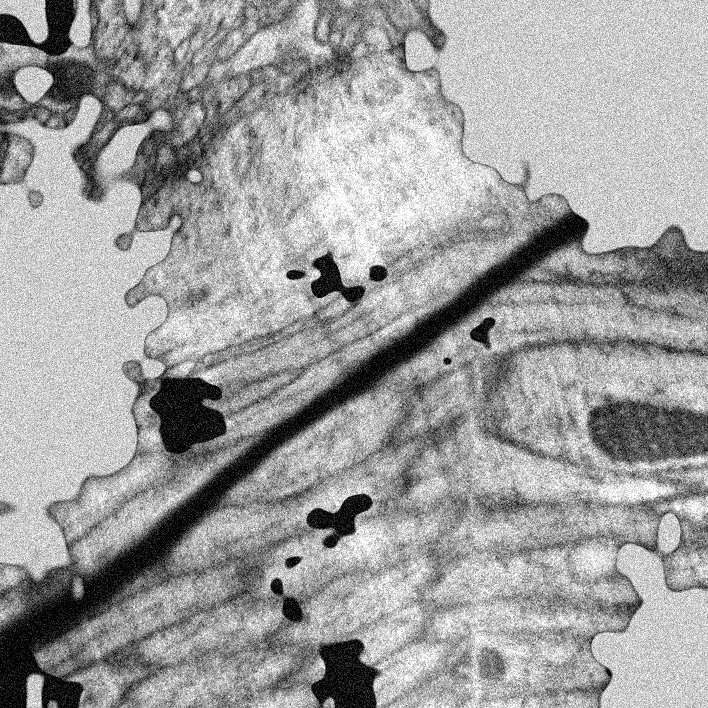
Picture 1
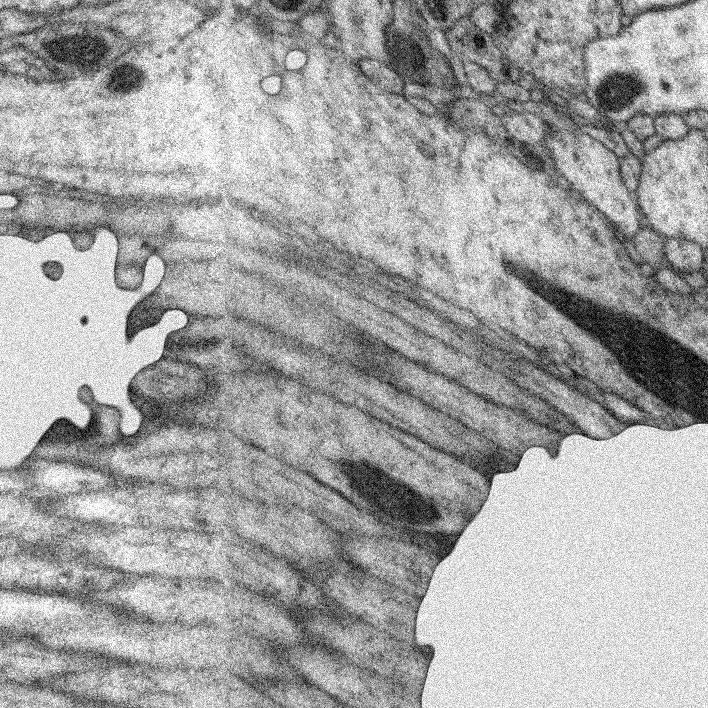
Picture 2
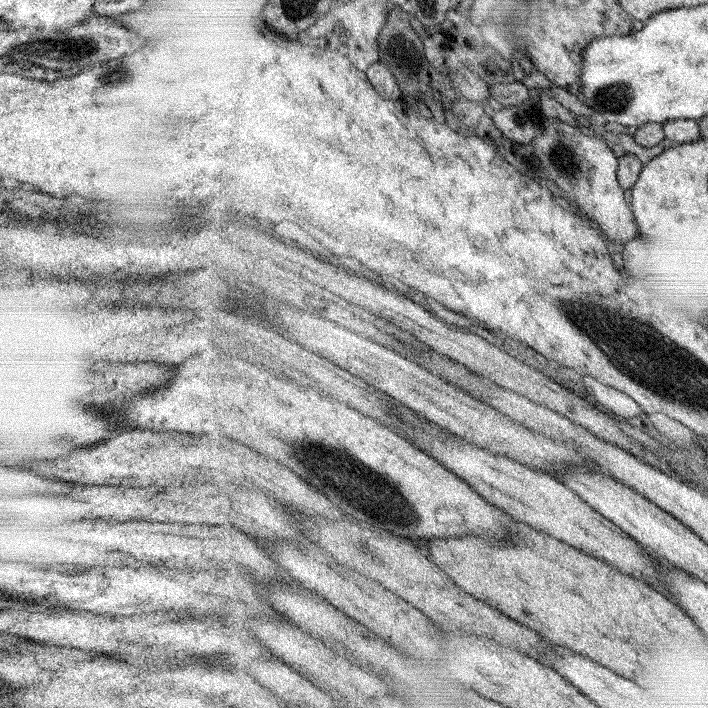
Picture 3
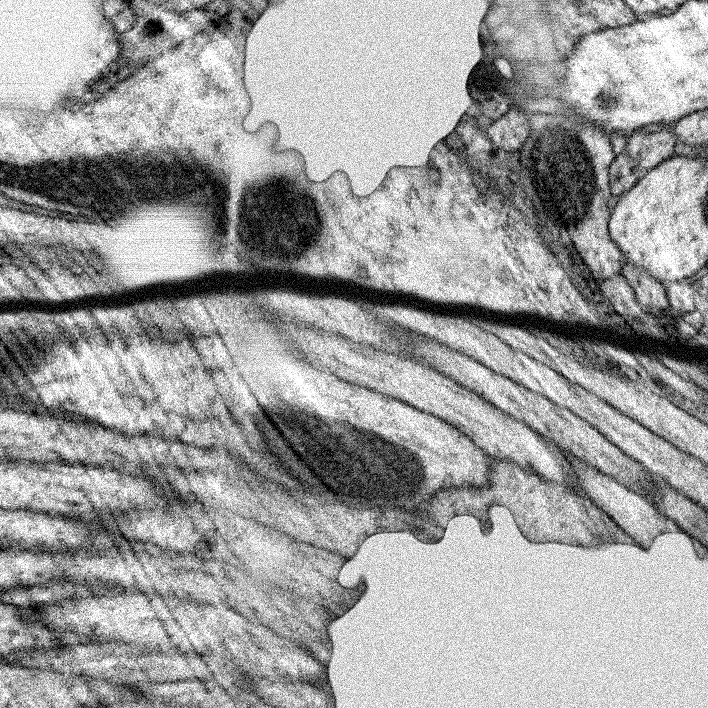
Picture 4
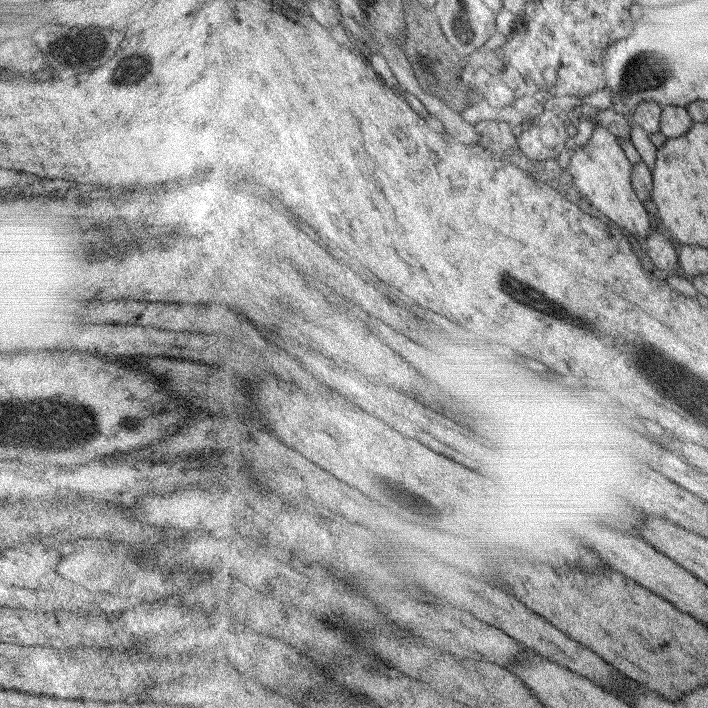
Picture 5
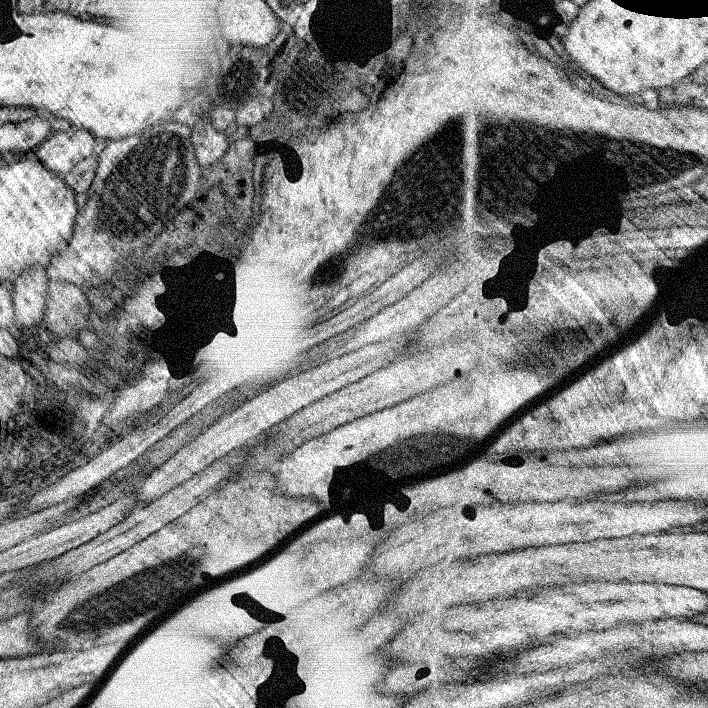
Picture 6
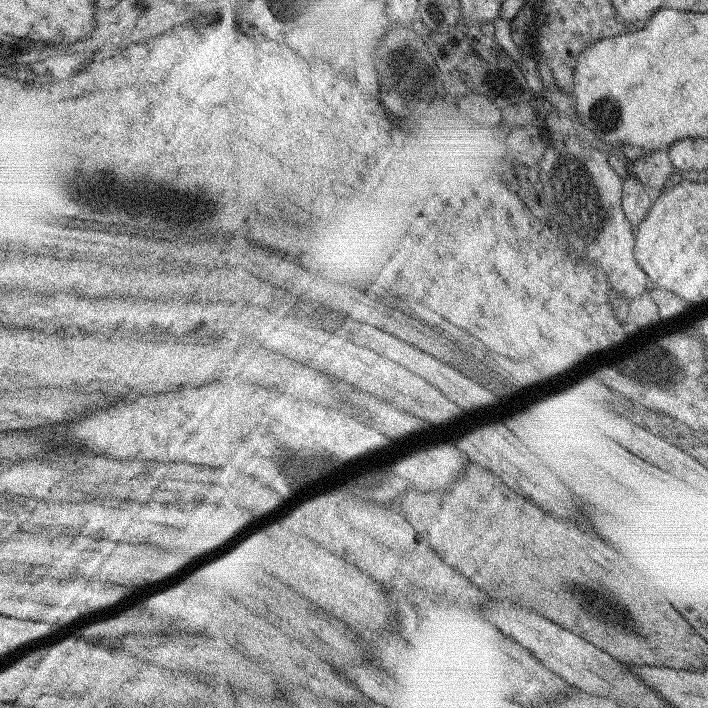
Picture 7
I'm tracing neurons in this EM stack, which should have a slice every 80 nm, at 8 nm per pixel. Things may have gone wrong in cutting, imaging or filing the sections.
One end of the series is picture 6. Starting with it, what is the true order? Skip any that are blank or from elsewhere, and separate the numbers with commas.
6, 4, 7, 3, 2, 5, 1

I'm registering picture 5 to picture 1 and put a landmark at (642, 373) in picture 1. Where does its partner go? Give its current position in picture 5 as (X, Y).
(50, 369)

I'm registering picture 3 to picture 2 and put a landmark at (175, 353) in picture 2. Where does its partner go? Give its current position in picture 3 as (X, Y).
(166, 357)

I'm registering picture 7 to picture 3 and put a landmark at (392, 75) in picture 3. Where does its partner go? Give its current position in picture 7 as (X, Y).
(404, 89)

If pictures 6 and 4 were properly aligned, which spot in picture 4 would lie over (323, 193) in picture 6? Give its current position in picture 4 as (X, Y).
(390, 190)

